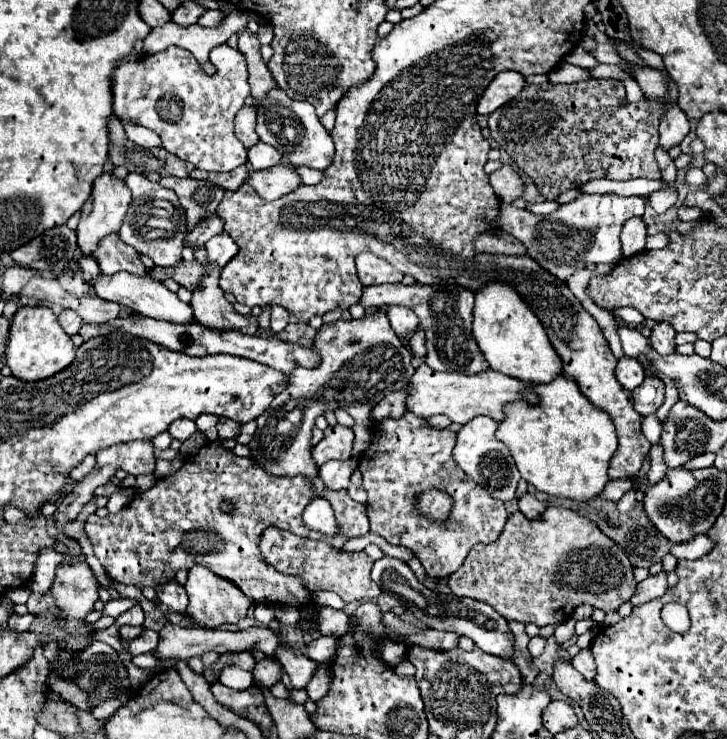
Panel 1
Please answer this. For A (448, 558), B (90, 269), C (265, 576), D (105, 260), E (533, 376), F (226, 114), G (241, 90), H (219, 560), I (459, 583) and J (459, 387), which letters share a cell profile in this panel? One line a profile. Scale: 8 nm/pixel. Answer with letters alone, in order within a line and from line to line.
A
B
C H
D
E
F G
I
J

